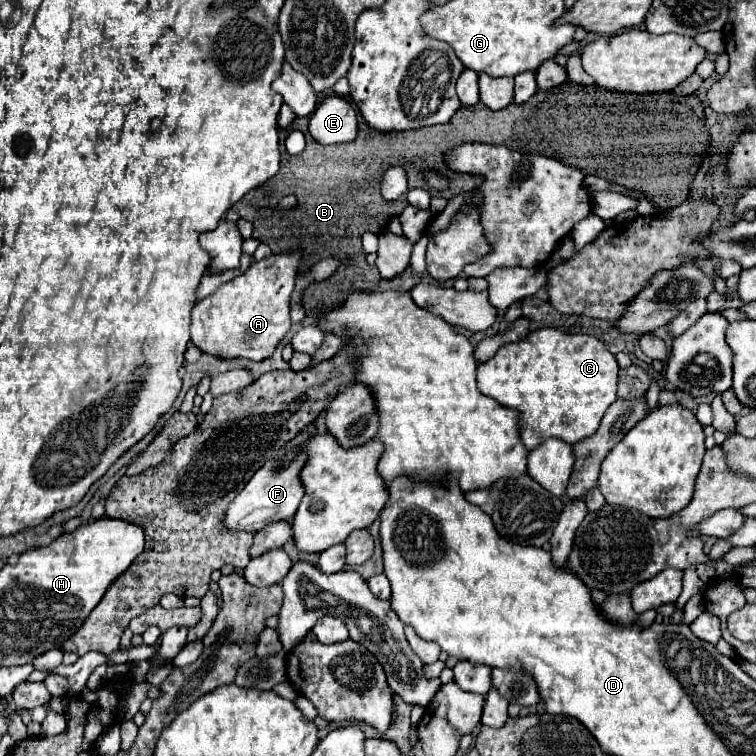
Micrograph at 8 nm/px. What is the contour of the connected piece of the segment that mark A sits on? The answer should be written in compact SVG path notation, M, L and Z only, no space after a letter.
M299 248L271 254L259 262L251 262L247 272L221 284L217 294L203 298L191 312L191 342L201 352L223 358L269 358L277 344L291 328L291 294L295 290L295 278L303 252Z

